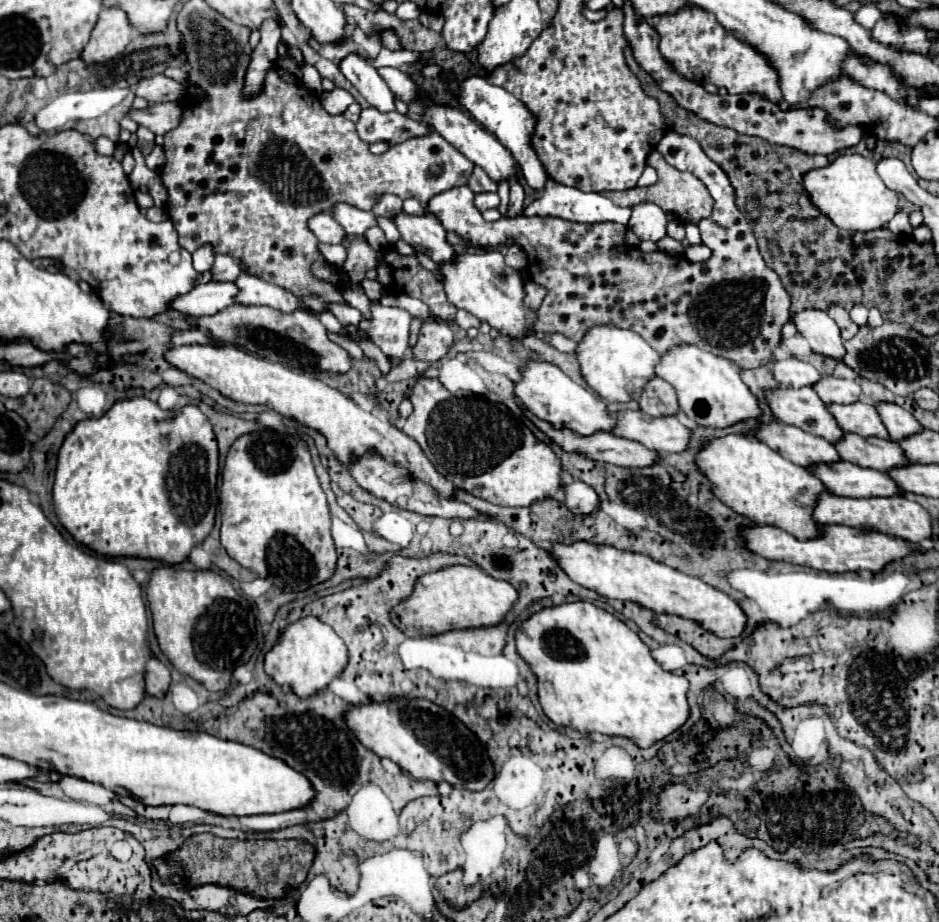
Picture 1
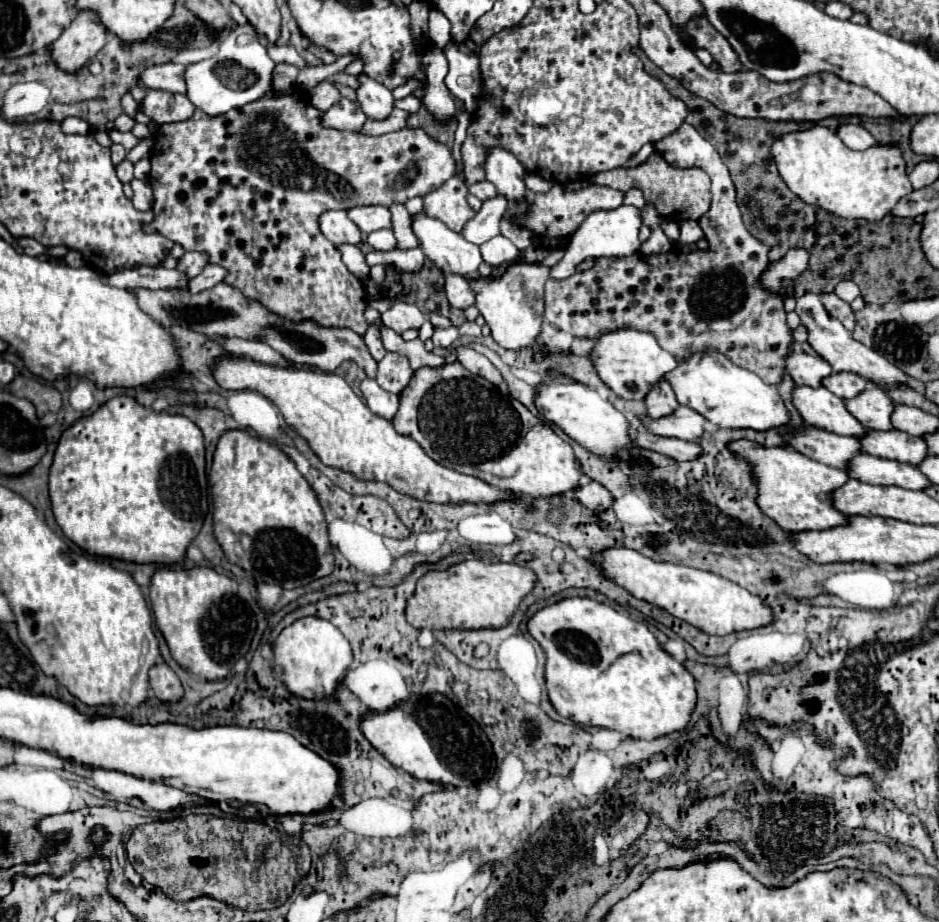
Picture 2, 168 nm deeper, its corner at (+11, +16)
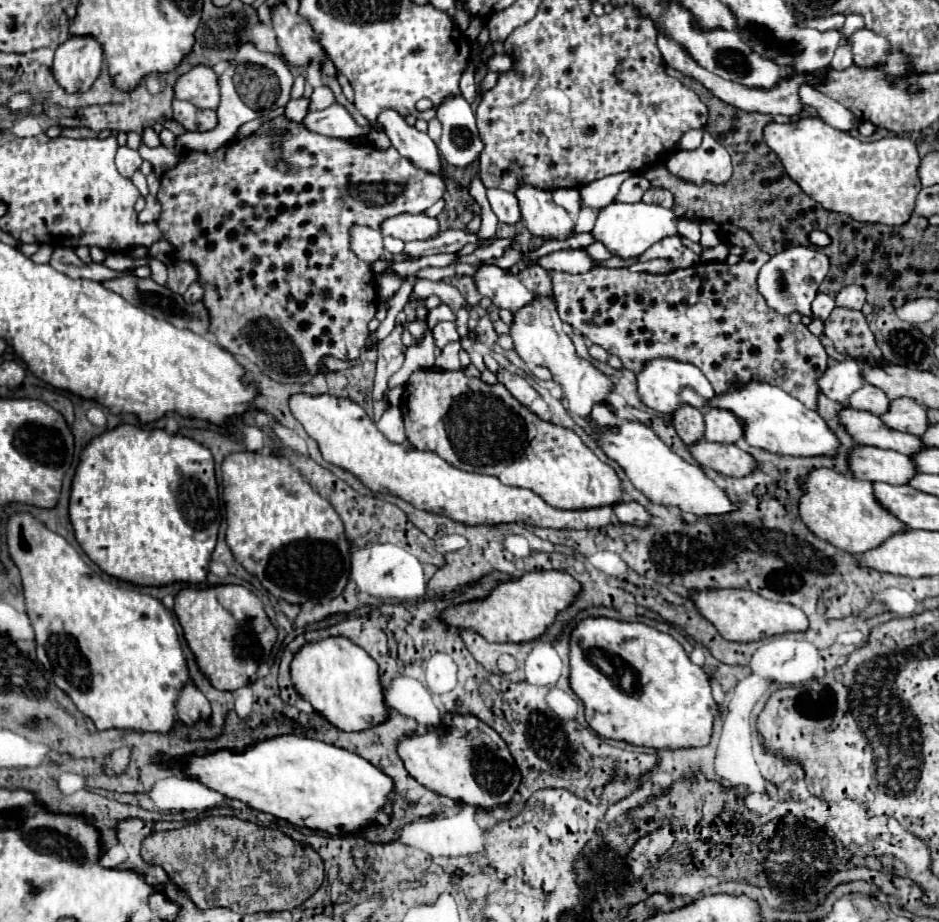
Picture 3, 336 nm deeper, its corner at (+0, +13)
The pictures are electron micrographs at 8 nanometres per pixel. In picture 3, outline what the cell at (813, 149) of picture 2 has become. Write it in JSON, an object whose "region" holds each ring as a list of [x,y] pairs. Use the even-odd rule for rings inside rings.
{"region":[[[801,117],[799,121],[791,121],[783,125],[769,123],[763,135],[765,135],[765,143],[769,145],[769,149],[781,159],[787,175],[825,209],[845,213],[857,221],[883,223],[891,227],[903,225],[909,221],[915,201],[917,201],[917,193],[921,191],[921,181],[917,175],[921,157],[913,141],[903,139],[903,137],[885,137],[875,143],[863,143],[845,131],[837,131],[829,127],[819,117]]]}

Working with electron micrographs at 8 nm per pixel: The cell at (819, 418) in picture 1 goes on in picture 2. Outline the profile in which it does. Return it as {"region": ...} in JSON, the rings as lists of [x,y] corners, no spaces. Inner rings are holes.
{"region":[[[794,386],[792,404],[806,424],[824,428],[842,436],[864,436],[868,428],[864,428],[846,408],[842,398],[834,396],[824,386]]]}

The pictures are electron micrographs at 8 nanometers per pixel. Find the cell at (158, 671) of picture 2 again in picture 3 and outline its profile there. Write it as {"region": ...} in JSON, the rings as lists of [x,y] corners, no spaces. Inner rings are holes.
{"region":[[[185,685],[179,701],[177,701],[177,717],[183,725],[195,725],[199,721],[209,721],[211,719],[211,705],[207,697],[195,687],[195,685]]]}

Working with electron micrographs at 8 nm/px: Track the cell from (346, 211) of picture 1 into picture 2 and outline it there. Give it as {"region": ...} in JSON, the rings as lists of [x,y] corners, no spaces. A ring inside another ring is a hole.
{"region":[[[358,206],[358,208],[348,208],[346,214],[350,220],[366,234],[380,230],[380,228],[390,228],[390,212],[386,206]]]}

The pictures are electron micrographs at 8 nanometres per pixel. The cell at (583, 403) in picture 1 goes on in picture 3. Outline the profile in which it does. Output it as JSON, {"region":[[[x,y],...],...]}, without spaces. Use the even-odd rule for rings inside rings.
{"region":[[[605,405],[593,407],[589,425],[595,433],[601,435],[599,445],[603,447],[603,451],[623,467],[631,483],[653,503],[677,507],[681,509],[681,513],[691,515],[725,515],[737,509],[737,505],[729,499],[725,489],[721,489],[711,477],[707,477],[701,465],[693,465],[681,459],[649,427],[621,419]],[[609,427],[619,427],[619,431],[611,431]]]}

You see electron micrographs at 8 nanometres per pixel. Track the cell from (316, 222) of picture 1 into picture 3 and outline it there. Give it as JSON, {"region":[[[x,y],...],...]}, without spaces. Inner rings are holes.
{"region":[[[353,225],[351,227],[351,249],[365,263],[375,263],[383,255],[383,237],[381,231],[371,227]]]}

